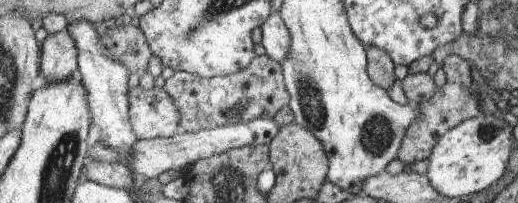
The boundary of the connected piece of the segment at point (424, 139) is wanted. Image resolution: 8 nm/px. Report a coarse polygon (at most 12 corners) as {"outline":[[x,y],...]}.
{"outline":[[449,54],[447,82],[410,125],[398,154],[428,159],[450,129],[479,114],[471,64]]}

